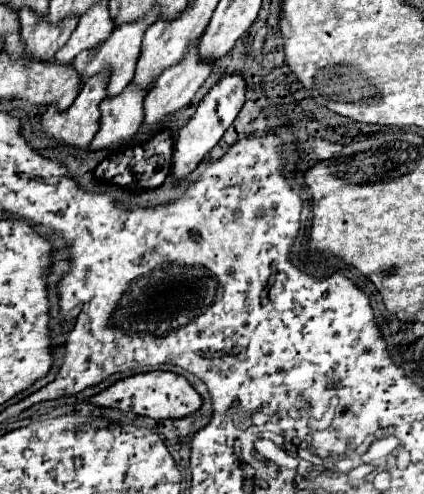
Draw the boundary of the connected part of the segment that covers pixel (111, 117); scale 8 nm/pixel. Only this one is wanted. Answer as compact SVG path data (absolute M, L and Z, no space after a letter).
M129 85L115 99L103 99L99 109L101 109L99 131L95 133L89 147L93 151L107 149L111 145L115 149L123 149L133 141L133 135L139 131L139 119L143 119L143 91L131 91L131 85Z

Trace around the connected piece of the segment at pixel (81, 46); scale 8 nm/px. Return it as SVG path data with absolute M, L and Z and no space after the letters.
M97 3L87 11L87 15L81 15L77 29L71 33L67 45L55 55L55 63L71 63L81 51L99 47L105 43L105 39L113 31L113 23L107 11L107 3Z

